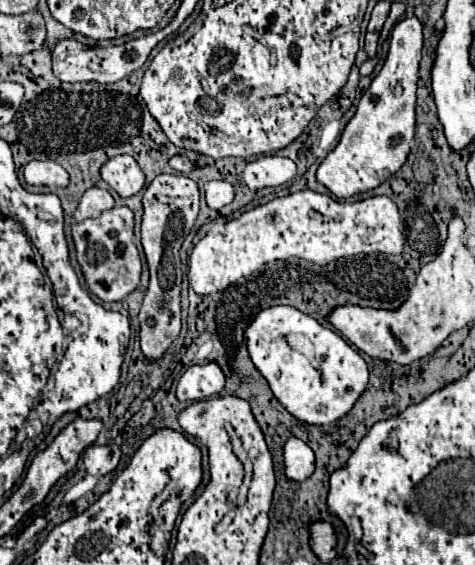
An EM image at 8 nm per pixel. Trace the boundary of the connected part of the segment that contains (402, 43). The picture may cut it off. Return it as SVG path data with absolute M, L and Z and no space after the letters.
M416 17L402 19L392 29L390 51L384 67L362 95L356 115L342 131L340 143L320 163L316 179L338 199L348 199L376 189L390 179L408 159L416 130L416 81L422 59L422 25Z

